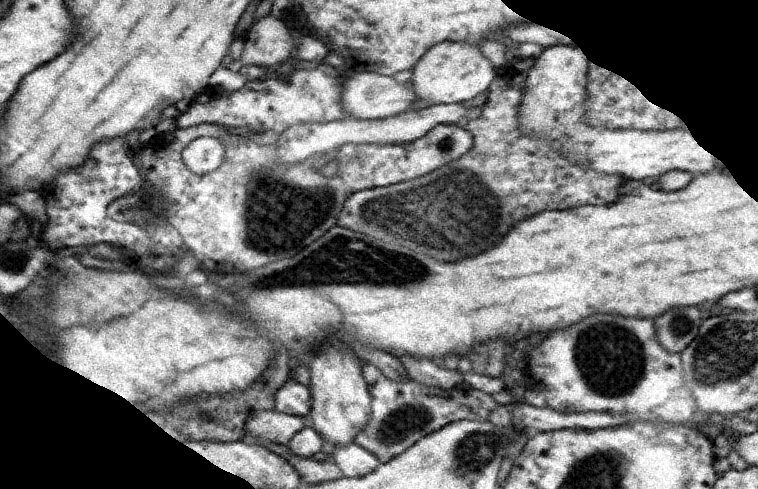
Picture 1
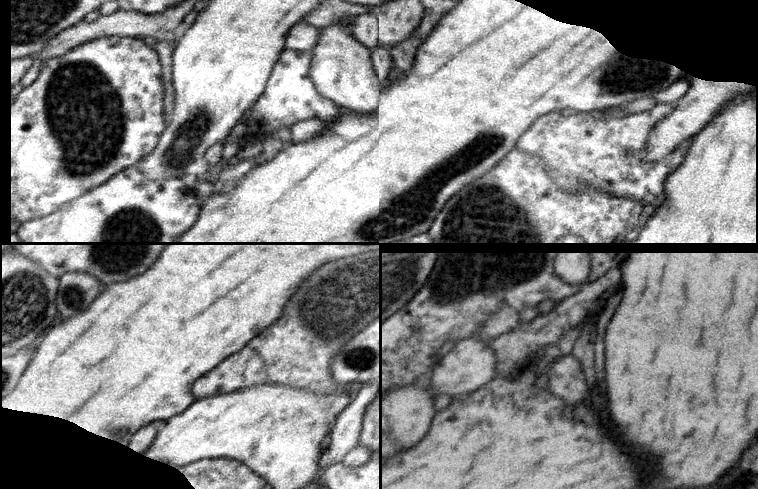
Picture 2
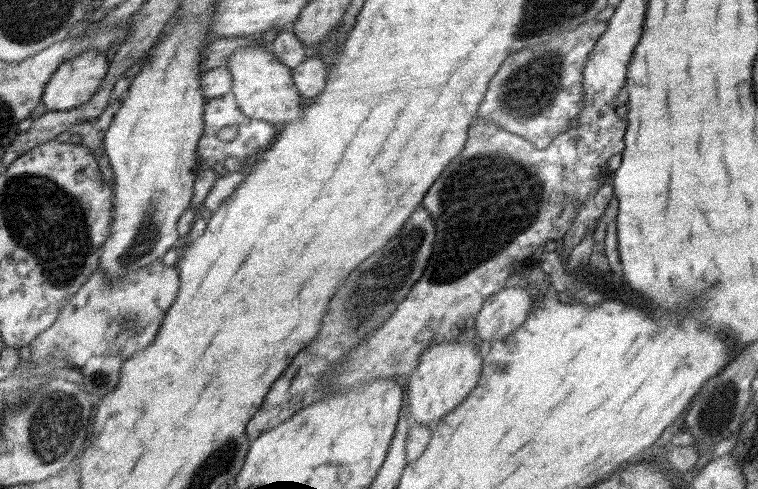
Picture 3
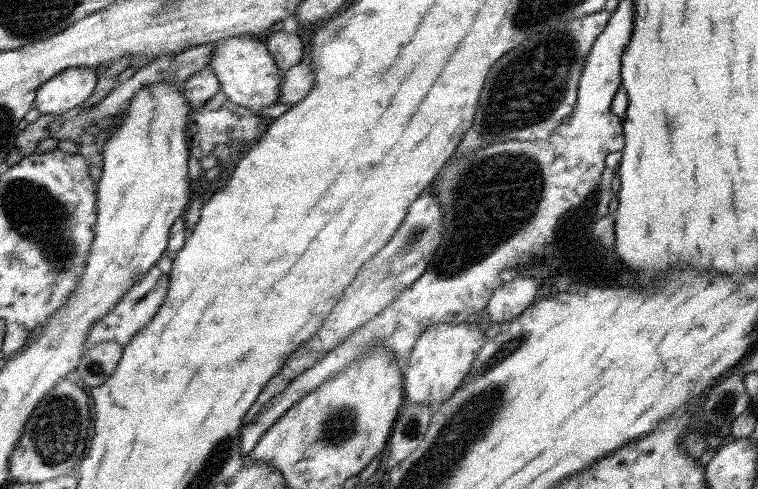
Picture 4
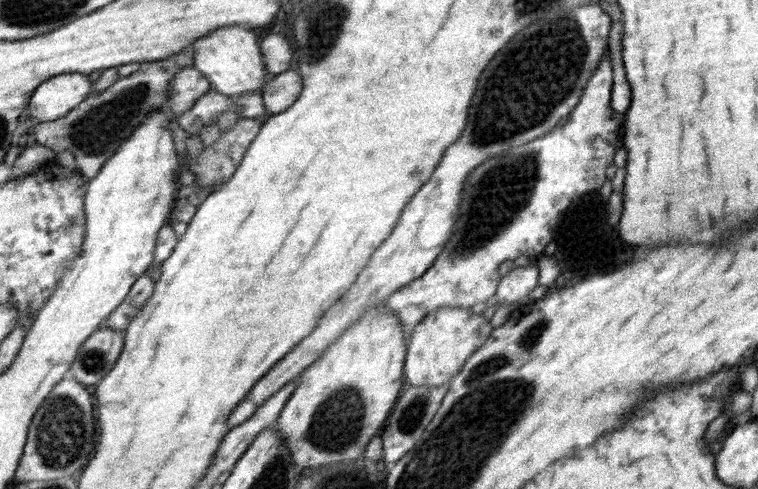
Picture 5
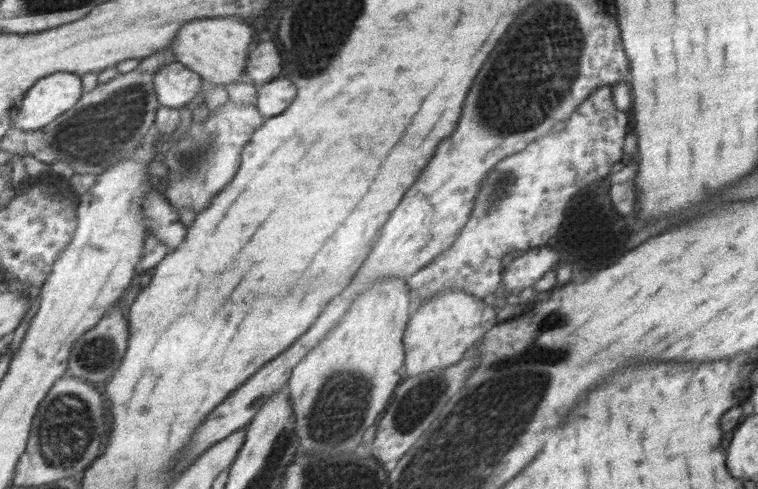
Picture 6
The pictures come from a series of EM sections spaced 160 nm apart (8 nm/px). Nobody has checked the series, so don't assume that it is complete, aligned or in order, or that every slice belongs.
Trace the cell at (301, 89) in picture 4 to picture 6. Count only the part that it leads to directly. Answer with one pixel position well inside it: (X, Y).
(273, 99)

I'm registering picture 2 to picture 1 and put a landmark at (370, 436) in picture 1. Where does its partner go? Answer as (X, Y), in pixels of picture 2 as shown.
(313, 66)

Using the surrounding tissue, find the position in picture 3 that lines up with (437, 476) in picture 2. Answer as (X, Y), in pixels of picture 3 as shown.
(503, 439)

